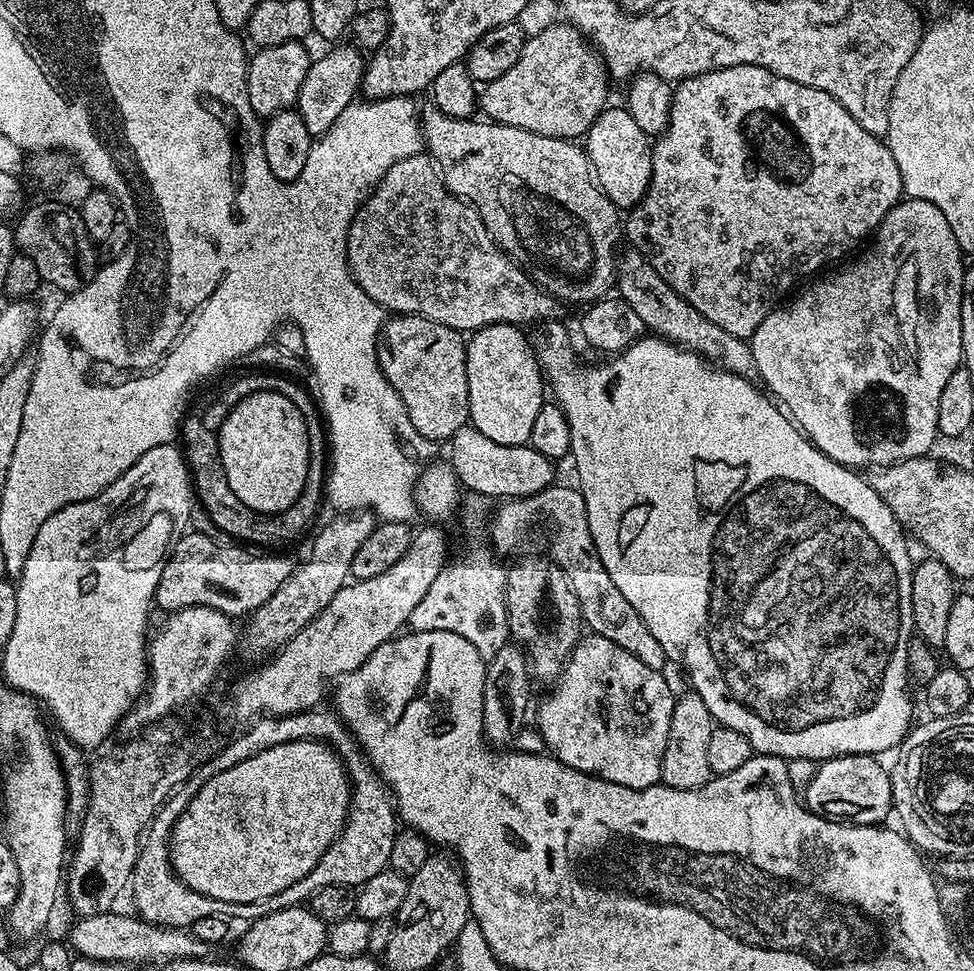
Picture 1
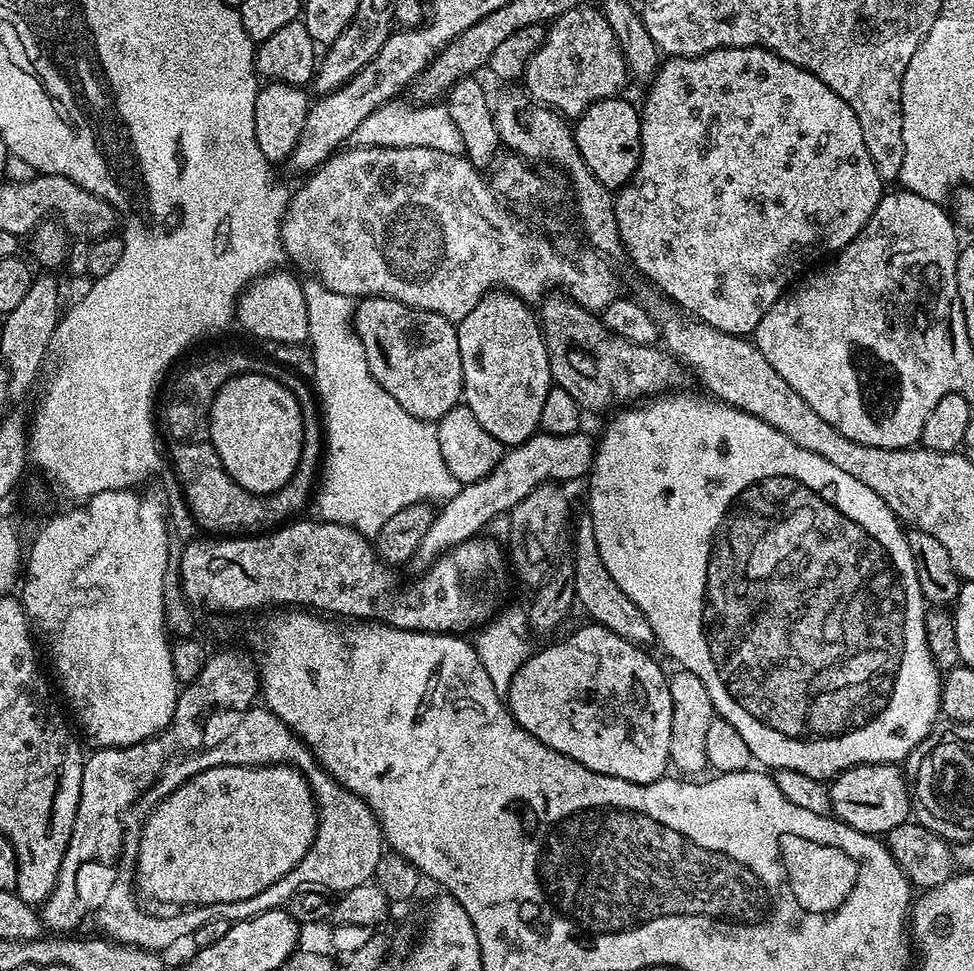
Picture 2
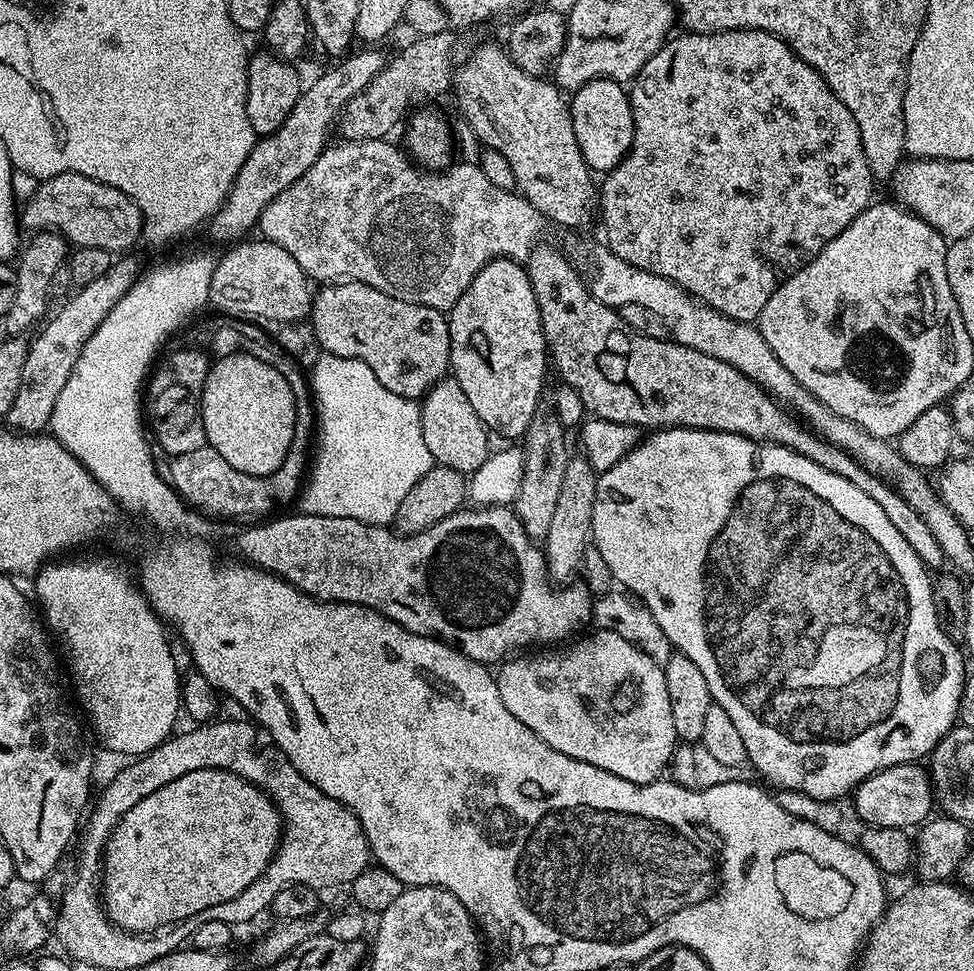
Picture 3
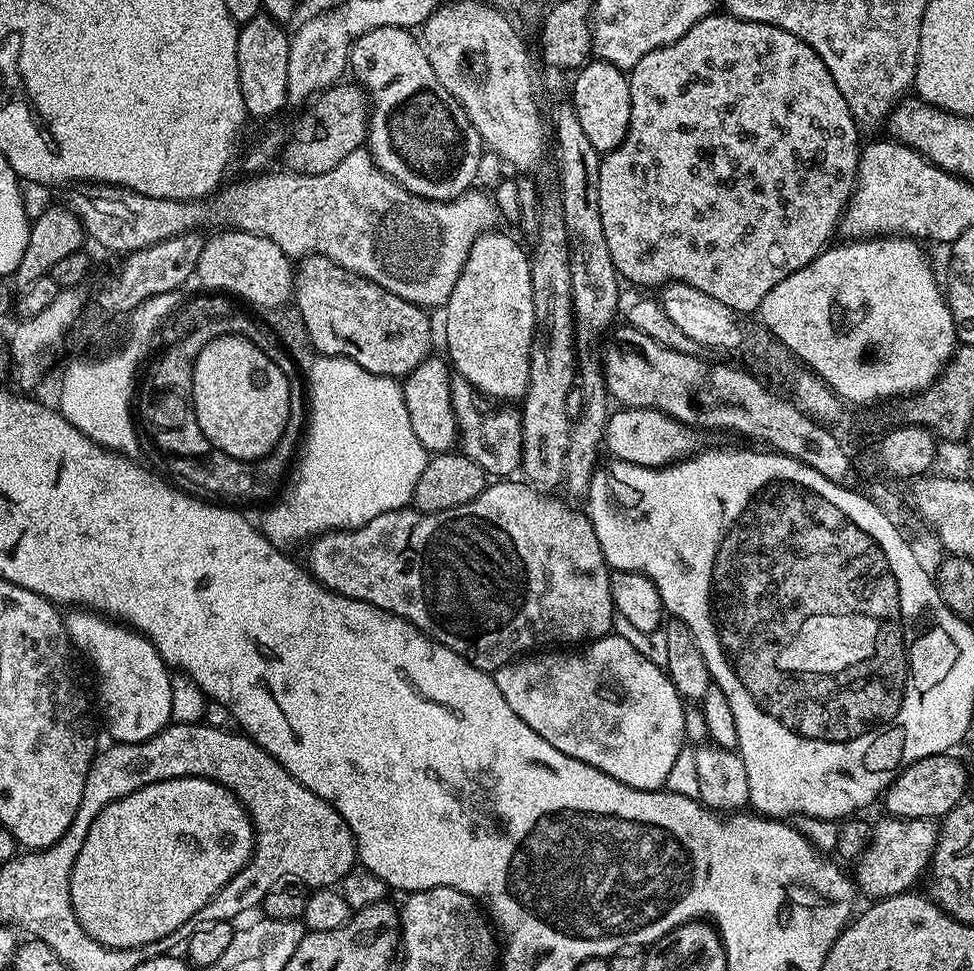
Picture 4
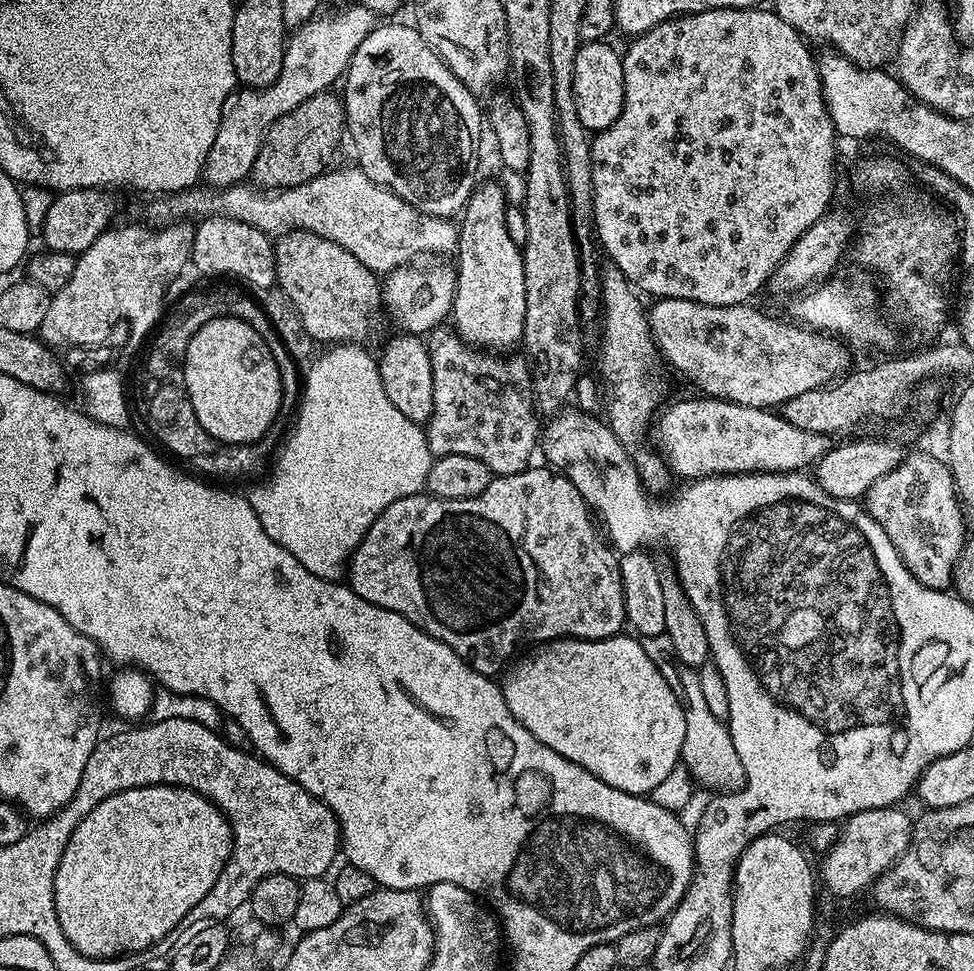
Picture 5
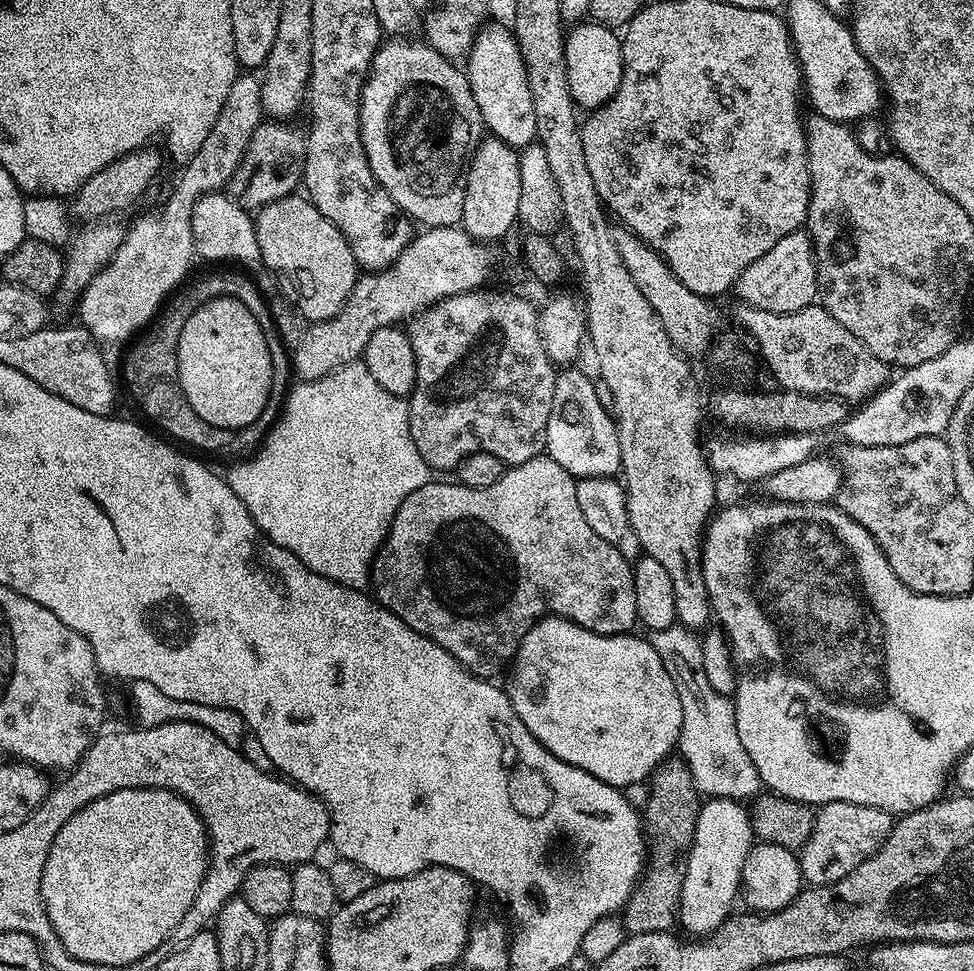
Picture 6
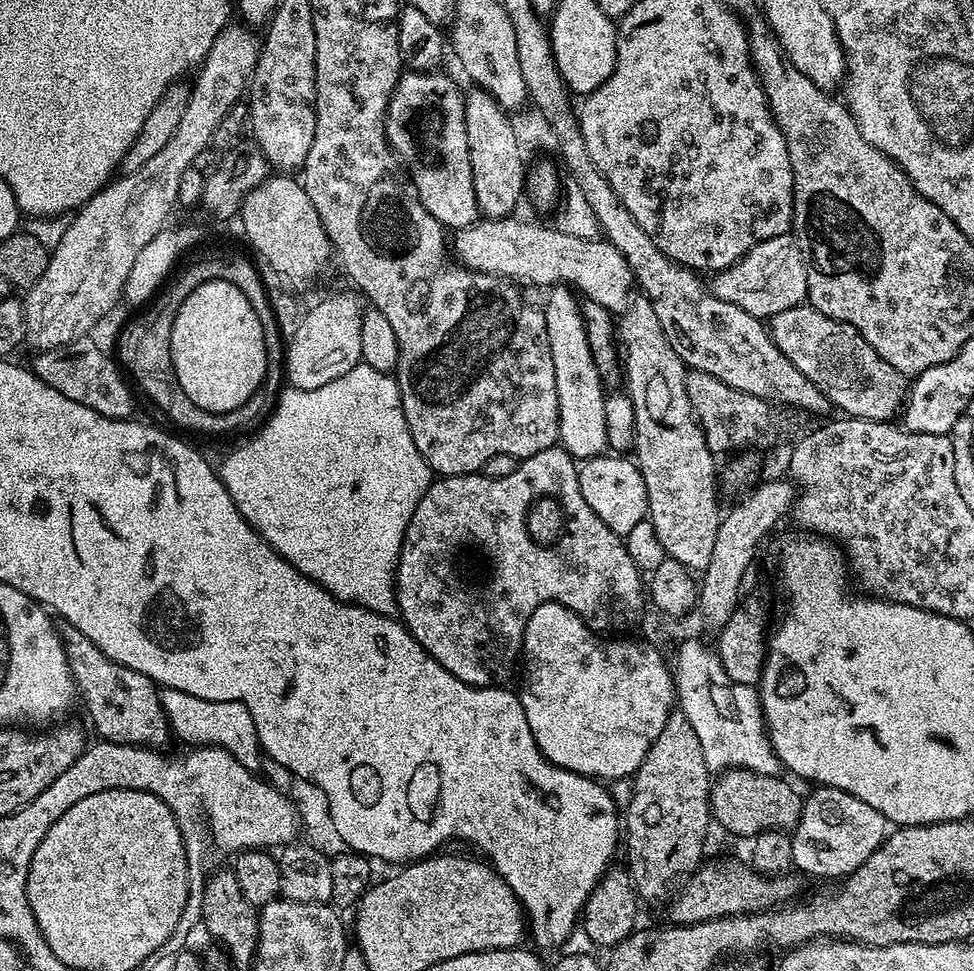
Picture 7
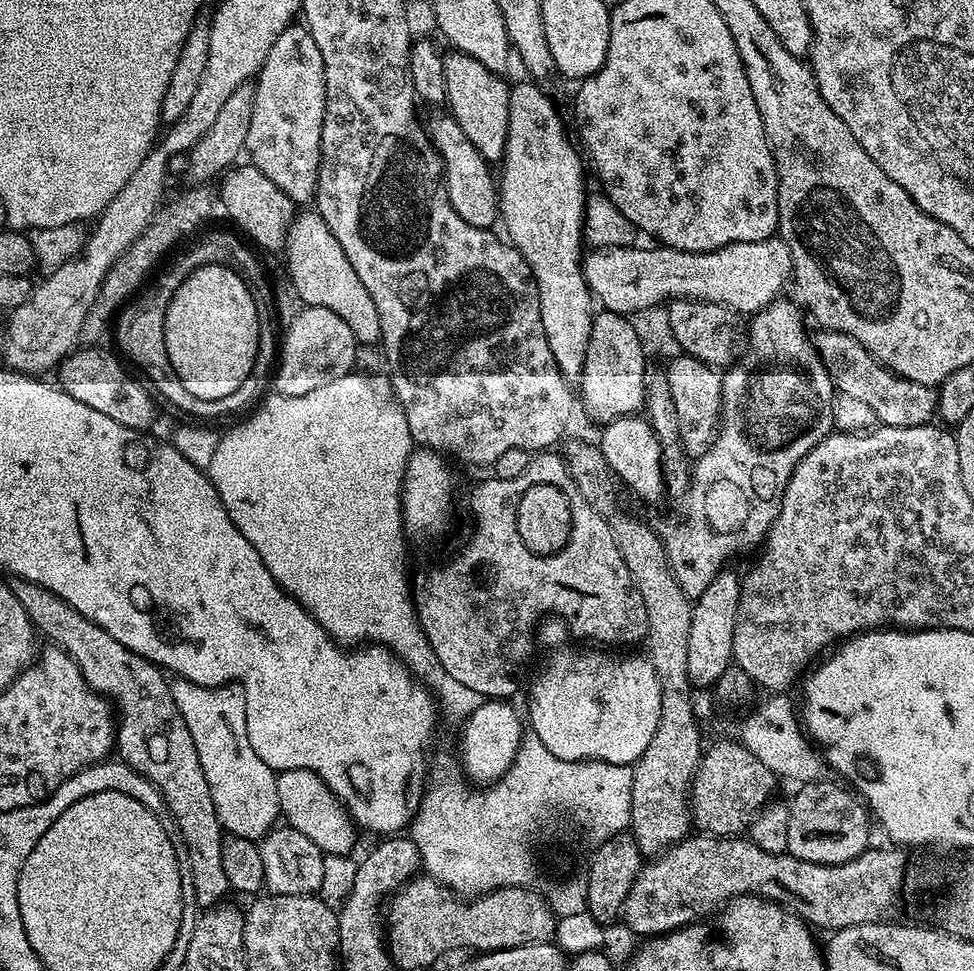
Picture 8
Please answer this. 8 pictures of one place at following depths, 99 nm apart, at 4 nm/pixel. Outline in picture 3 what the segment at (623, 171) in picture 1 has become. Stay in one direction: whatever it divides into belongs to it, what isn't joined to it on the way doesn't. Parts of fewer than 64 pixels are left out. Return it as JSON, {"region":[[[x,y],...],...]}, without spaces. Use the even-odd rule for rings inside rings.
{"region":[[[591,80],[571,93],[570,107],[574,138],[578,138],[582,158],[589,169],[596,174],[607,174],[617,168],[628,157],[634,142],[632,101],[625,85],[618,80]]]}

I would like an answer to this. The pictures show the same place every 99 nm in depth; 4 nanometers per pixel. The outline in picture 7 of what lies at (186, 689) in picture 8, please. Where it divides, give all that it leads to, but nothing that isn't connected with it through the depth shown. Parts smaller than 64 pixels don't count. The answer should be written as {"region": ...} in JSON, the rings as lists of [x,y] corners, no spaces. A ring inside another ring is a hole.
{"region":[[[160,688],[160,701],[170,721],[171,731],[188,746],[224,748],[242,766],[256,770],[260,767],[262,749],[260,739],[250,718],[250,710],[240,700],[234,702],[210,702],[206,698],[194,698],[194,694],[182,694],[182,690]]]}

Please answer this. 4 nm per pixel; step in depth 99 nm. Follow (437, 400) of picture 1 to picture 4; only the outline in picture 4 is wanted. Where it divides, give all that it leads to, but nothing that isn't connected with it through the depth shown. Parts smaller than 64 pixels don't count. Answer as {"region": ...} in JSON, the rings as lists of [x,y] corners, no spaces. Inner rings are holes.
{"region":[[[305,256],[295,265],[294,307],[301,312],[310,341],[319,355],[349,360],[375,376],[409,376],[433,351],[432,324],[425,309],[398,298],[398,294],[390,294],[390,290],[338,266],[325,256]]]}

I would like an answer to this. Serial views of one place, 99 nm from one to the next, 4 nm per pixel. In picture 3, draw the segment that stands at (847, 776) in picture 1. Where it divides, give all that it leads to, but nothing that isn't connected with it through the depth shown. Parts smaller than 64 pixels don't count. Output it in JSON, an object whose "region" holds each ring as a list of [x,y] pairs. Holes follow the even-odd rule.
{"region":[[[919,763],[899,764],[868,776],[854,793],[856,812],[865,825],[874,828],[915,829],[933,815],[934,797],[929,773],[920,769]],[[933,808],[933,812],[932,812]],[[932,812],[932,813],[931,813]],[[916,824],[916,825],[915,825]]]}

